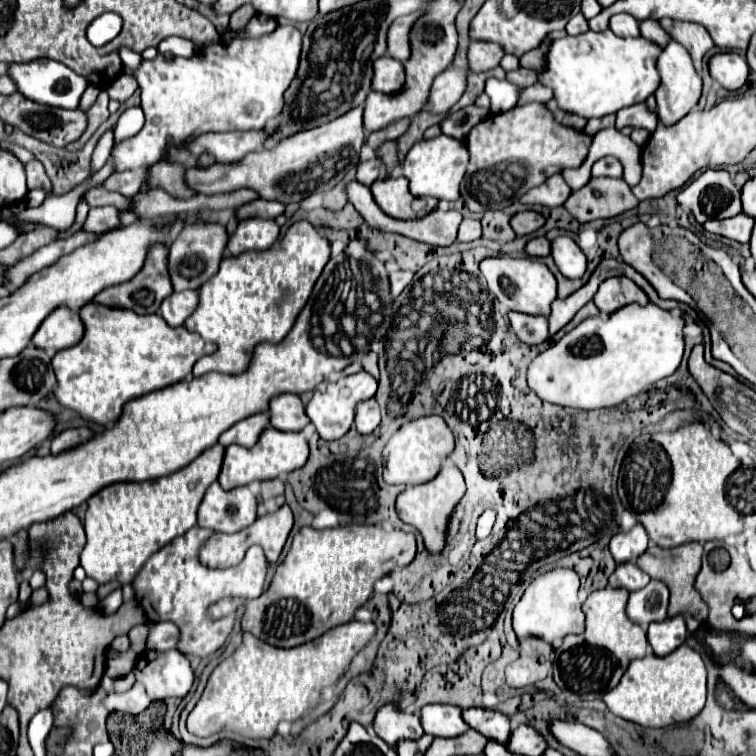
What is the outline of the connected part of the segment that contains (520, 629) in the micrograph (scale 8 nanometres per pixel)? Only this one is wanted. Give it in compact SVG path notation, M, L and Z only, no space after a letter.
M554 568L534 578L514 608L512 624L516 636L518 638L536 636L550 642L554 648L558 648L566 634L582 634L584 612L580 608L582 604L578 600L578 588L580 588L580 578L574 570L568 568Z

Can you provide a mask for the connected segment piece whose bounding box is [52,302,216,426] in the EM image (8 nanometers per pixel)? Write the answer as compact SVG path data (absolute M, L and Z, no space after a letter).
M92 302L78 314L84 324L84 338L76 346L56 352L52 358L58 382L54 396L82 420L100 426L114 424L122 416L126 402L184 380L198 358L216 350L212 342L204 342L184 326L166 326L160 314L138 316L132 310L110 310Z

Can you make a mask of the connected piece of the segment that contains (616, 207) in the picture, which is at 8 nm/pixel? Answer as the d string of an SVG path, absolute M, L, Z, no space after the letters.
M592 178L564 202L564 208L578 222L614 218L634 206L638 206L638 200L622 178Z

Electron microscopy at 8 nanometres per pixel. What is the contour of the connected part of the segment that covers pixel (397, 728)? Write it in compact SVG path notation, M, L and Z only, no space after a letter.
M392 704L378 710L376 720L374 720L374 730L392 748L396 748L400 740L418 740L424 736L420 718L402 714Z

